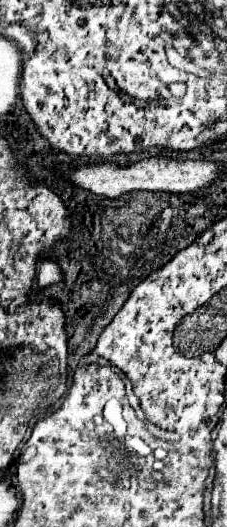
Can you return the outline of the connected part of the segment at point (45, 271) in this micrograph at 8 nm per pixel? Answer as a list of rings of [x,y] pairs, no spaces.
[[[43,262],[41,272],[37,274],[37,280],[39,280],[39,286],[49,286],[49,284],[55,284],[61,280],[61,270],[57,268],[57,264],[53,262]]]

